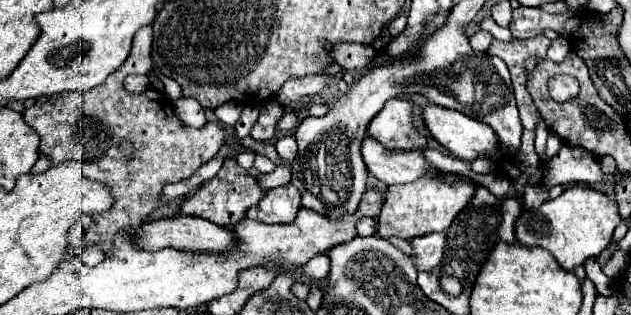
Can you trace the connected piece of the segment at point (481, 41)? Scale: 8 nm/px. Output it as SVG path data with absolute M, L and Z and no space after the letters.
M483 30L475 32L475 34L469 38L469 42L471 42L471 48L473 48L473 50L479 50L479 52L485 52L485 50L489 48L491 40L493 40L493 36L491 36L489 32L483 32Z

